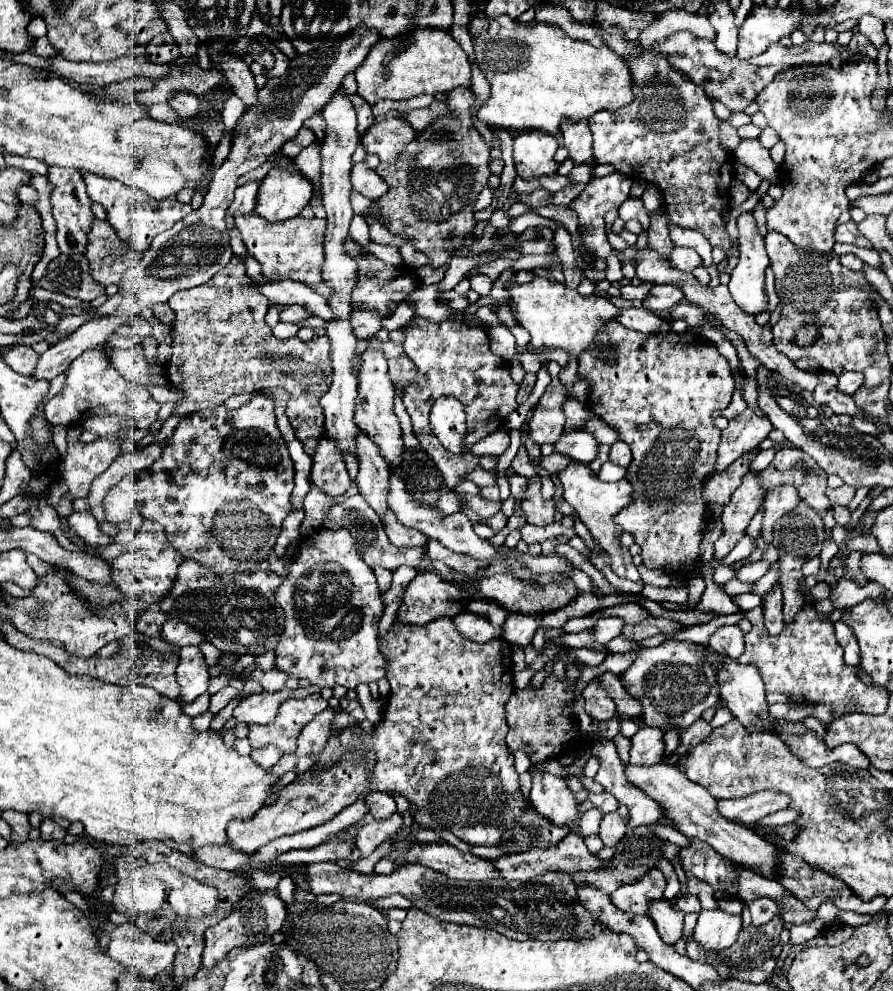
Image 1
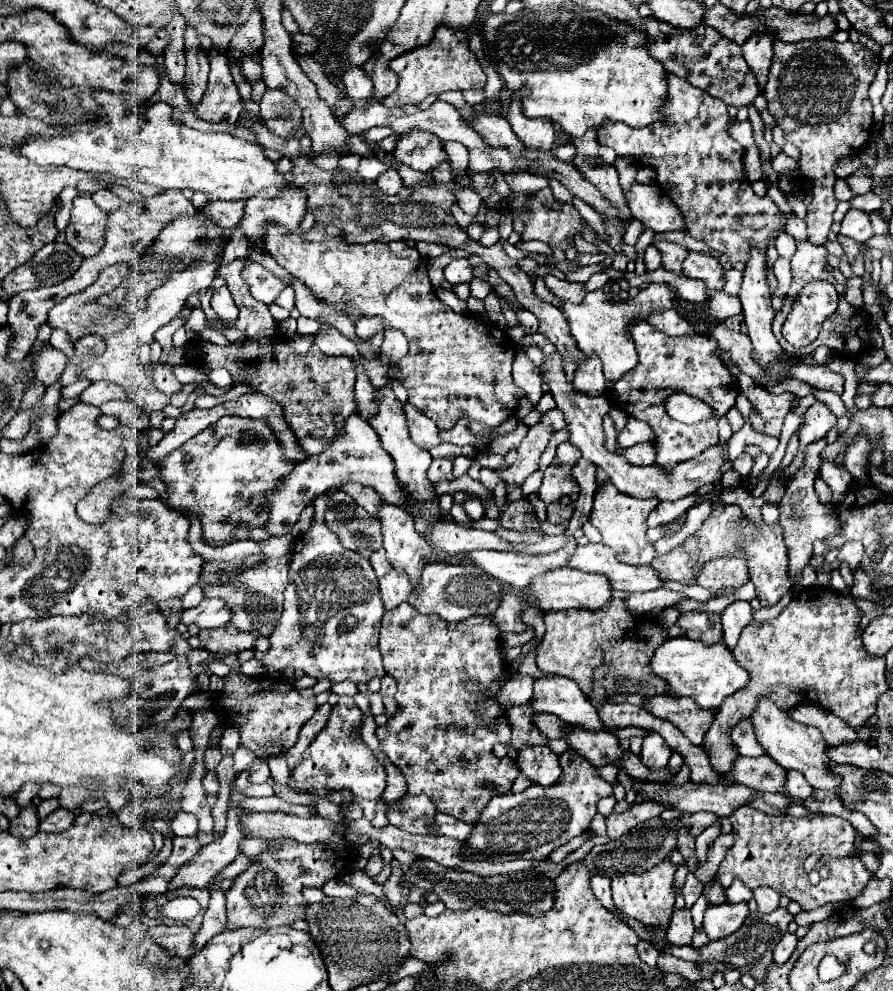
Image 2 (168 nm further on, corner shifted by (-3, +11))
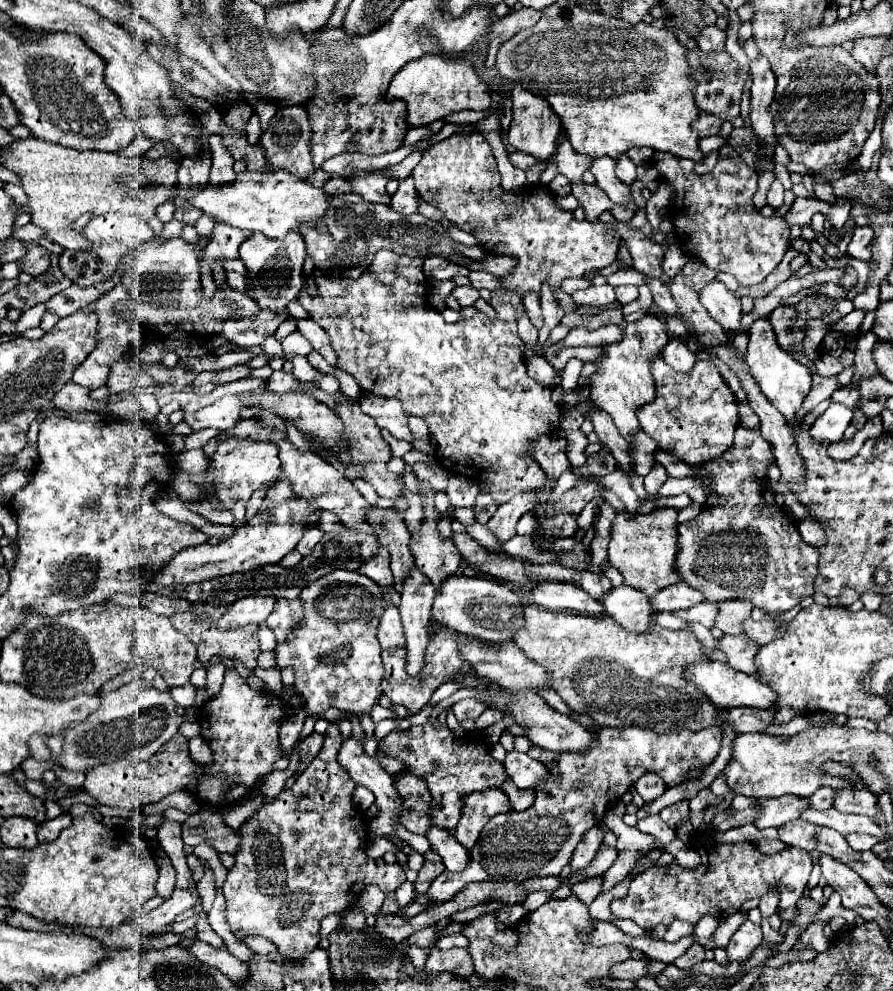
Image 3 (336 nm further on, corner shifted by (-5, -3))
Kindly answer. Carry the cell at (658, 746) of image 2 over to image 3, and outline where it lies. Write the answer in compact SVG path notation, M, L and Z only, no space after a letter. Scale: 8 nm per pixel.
M645 772L637 782L635 782L635 788L637 792L641 794L641 798L645 802L651 802L655 798L659 798L665 790L667 790L667 784L663 782L663 778L655 772Z

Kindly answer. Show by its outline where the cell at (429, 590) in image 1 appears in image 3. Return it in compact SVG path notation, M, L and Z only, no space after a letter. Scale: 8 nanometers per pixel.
M449 576L437 586L437 596L433 604L433 620L441 626L453 628L461 634L469 634L479 640L491 642L509 642L523 624L523 606L517 600L517 594L495 580L489 578L467 578L467 576Z

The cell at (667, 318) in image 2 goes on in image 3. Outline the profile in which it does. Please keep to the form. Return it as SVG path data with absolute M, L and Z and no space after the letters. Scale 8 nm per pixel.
M671 338L665 344L663 358L669 366L673 366L679 372L687 372L695 364L695 354L687 348L687 344L681 338Z

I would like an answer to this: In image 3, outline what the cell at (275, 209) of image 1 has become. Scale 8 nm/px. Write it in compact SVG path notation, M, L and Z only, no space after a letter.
M291 230L285 238L267 238L259 232L243 240L239 246L243 264L249 272L249 296L257 300L261 310L285 312L287 304L297 298L297 292L303 286L303 258L305 258L305 240L299 230Z

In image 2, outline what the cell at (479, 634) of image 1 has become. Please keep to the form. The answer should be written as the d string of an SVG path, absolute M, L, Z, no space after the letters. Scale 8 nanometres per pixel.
M509 592L501 598L499 608L493 614L493 622L501 628L501 632L525 632L531 626L523 622L525 610L537 610L543 616L546 625L546 633L543 641L538 646L536 665L539 670L547 674L561 674L571 680L575 680L589 698L593 692L593 672L599 666L609 666L609 674L603 678L601 688L609 702L621 704L629 702L639 708L645 706L645 702L659 694L669 694L669 686L665 680L653 674L649 668L649 660L653 658L653 652L657 646L661 646L669 636L663 626L655 626L651 620L643 616L635 616L625 608L623 598L613 598L607 608L599 612L591 610L539 610L535 606L527 604L525 596L519 596L515 592Z

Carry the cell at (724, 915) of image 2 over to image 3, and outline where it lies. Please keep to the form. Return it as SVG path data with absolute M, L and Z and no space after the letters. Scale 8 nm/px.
M745 920L731 936L729 946L725 948L729 960L749 958L755 946L759 946L759 940L761 940L761 926L755 926L751 920Z

